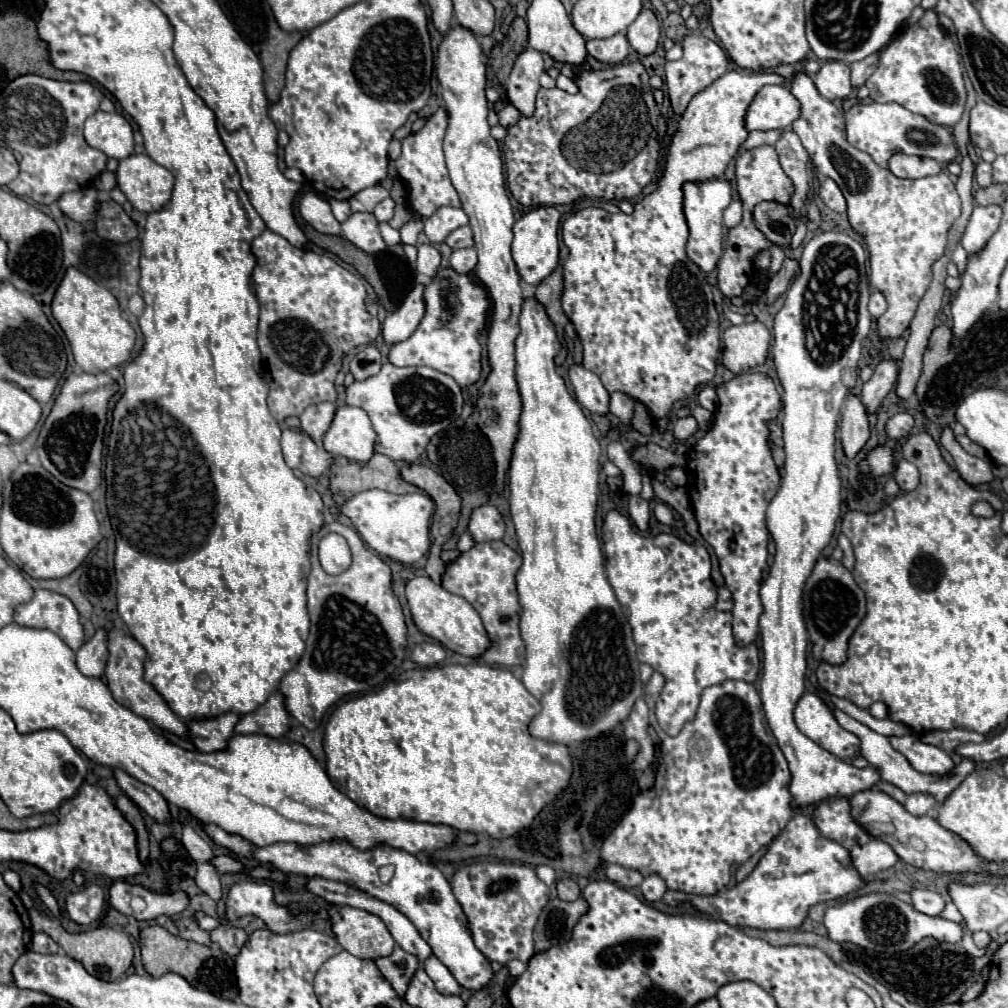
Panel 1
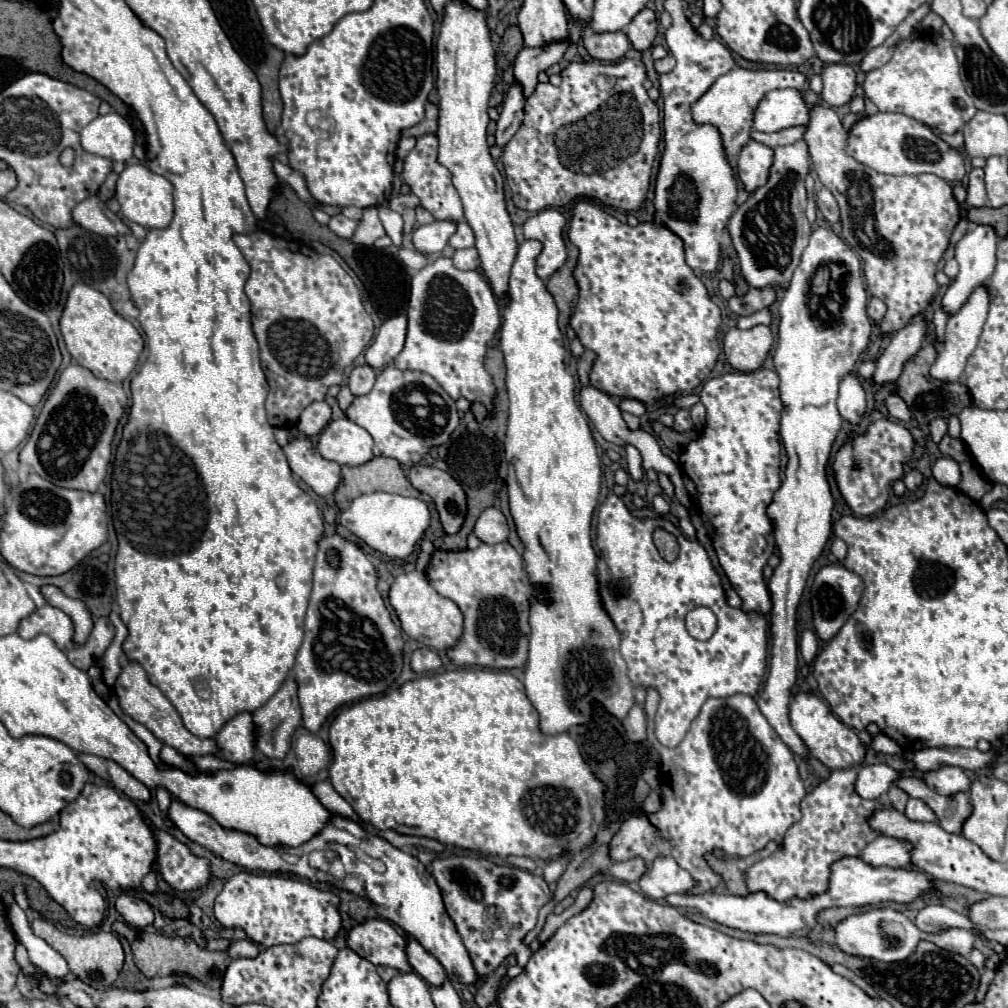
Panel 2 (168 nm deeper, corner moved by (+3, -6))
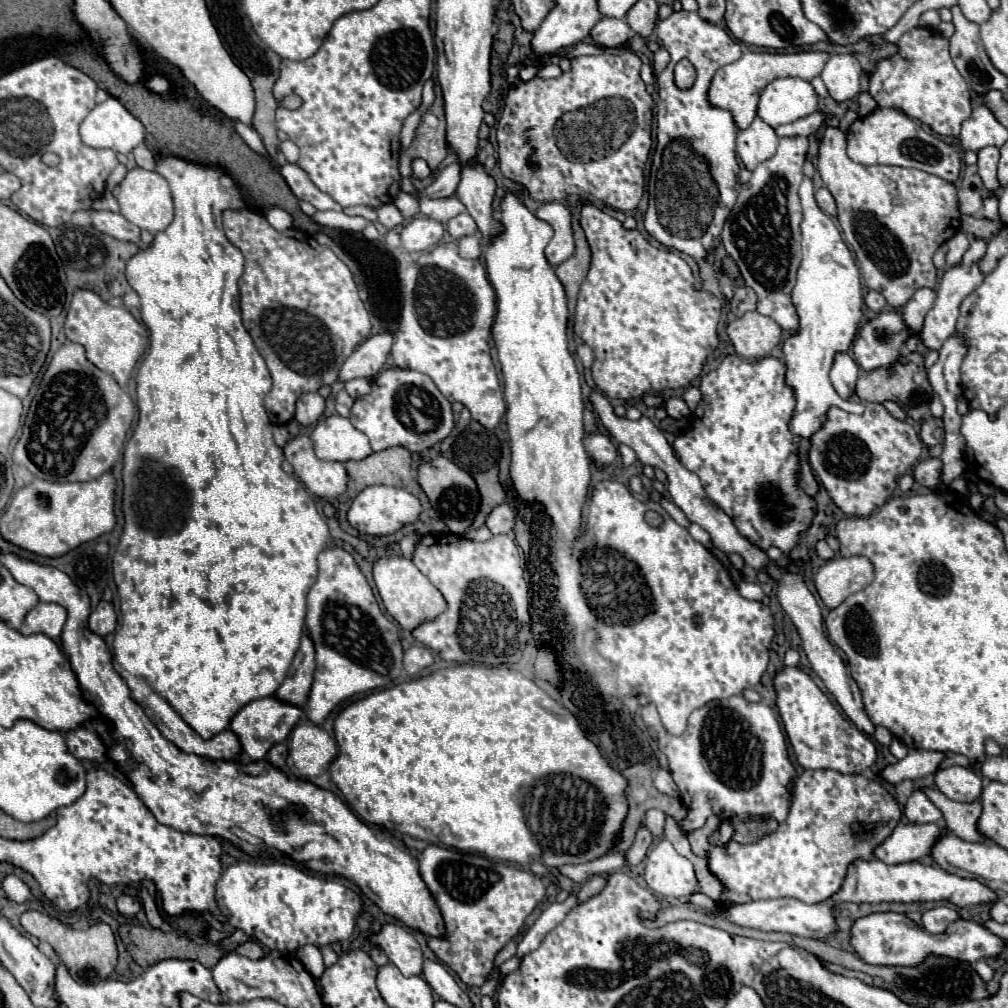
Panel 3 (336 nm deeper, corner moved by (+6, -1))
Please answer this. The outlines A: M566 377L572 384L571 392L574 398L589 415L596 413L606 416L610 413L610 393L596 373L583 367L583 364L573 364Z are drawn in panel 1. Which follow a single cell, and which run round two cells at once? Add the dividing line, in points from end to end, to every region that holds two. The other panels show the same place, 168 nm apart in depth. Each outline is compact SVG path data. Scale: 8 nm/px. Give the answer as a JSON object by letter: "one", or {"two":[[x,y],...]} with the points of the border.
{"A":"one"}

